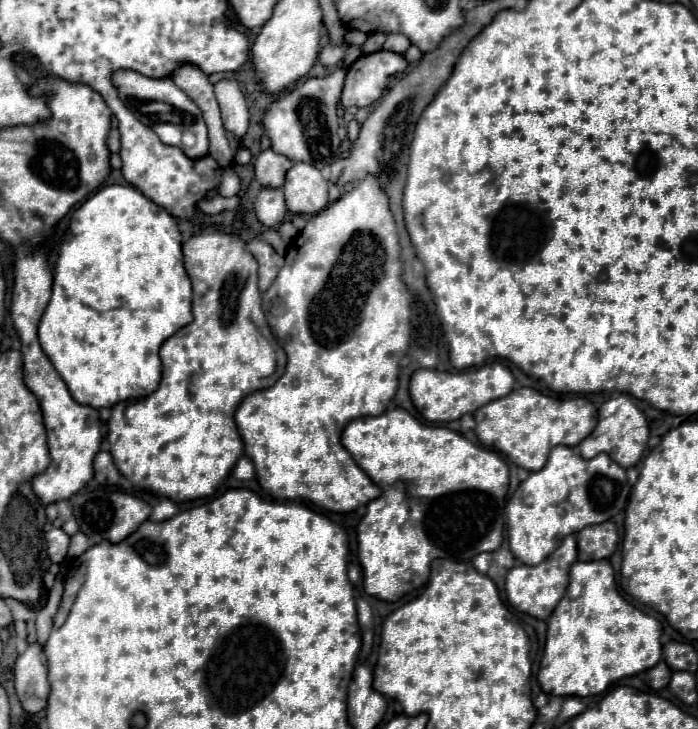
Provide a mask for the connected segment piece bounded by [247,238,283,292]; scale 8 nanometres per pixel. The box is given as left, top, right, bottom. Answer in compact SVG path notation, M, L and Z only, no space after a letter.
M253 238L251 242L247 242L247 250L259 264L259 290L265 292L273 284L273 278L277 278L283 258L269 244L261 242L261 238Z

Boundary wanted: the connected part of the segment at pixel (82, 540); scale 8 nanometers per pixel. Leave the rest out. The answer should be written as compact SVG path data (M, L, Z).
M81 532L73 534L71 536L71 546L69 546L69 558L81 556L89 546L91 546L91 540L85 538L85 534L81 534Z

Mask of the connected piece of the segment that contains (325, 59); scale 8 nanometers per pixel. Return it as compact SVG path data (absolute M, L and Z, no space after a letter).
M327 44L325 50L321 50L321 54L319 54L319 62L325 68L331 68L331 66L337 66L343 60L343 54L345 54L345 48L341 48L341 46L337 48L337 46Z

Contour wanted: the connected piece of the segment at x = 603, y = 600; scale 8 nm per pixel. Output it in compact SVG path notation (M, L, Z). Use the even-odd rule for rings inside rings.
M607 560L575 562L569 572L569 588L549 618L547 644L541 658L537 680L551 696L595 696L619 678L653 668L661 660L661 622L643 614L621 598L615 586L615 574Z

